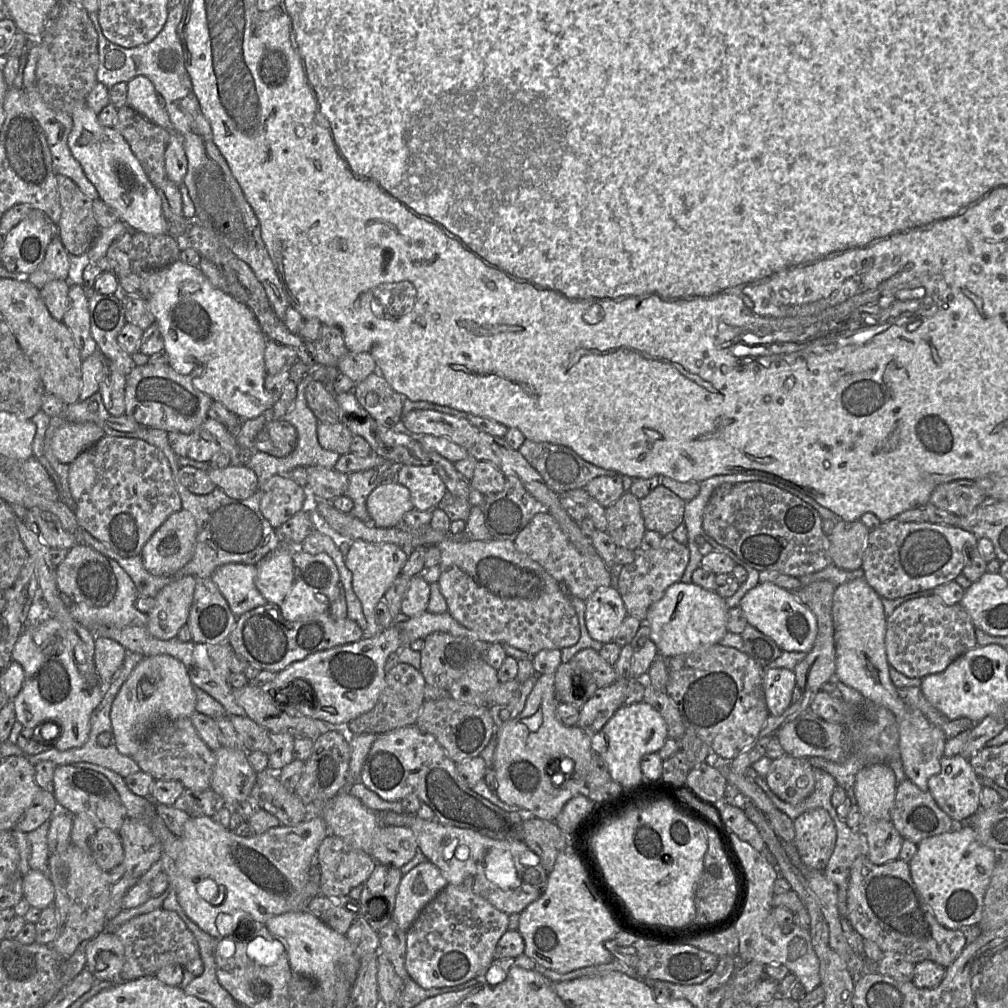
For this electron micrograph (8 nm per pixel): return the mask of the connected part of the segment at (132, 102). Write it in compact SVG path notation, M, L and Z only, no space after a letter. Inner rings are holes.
M139 75L127 82L127 105L148 121L162 128L171 129L170 118L164 104L147 77Z

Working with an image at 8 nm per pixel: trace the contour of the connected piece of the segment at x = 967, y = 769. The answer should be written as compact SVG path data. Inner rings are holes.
M943 756L939 773L928 779L928 791L949 817L967 822L980 808L982 785L969 759Z

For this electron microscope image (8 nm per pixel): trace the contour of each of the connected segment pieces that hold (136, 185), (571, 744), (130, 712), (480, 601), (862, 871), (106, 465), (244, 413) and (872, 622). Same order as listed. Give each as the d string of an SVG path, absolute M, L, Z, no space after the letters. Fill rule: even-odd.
M88 106L71 114L73 126L68 146L85 175L95 186L99 199L114 210L119 220L136 232L168 234L168 220L162 213L162 202L128 143L113 127L101 125Z
M555 673L541 674L522 712L496 727L497 744L492 765L497 782L495 793L500 800L549 821L555 821L567 801L585 793L593 754L591 738L594 734L585 732L577 725L565 726L560 723L556 718L556 707ZM562 758L574 762L571 772L563 773L557 769ZM549 765L553 766L551 771Z
M161 654L144 657L133 669L127 681L116 695L110 712L114 744L117 750L125 756L132 757L138 751L142 737L149 726L161 718L190 717L196 711L196 697L194 686L190 680L185 665L172 656Z
M472 506L469 518L466 521L466 527L463 531L463 537L468 540L455 540L452 538L439 542L436 546L441 552L440 558L440 577L438 580L440 591L444 596L449 614L462 626L477 634L479 639L489 644L509 644L517 649L527 652L534 656L541 650L555 650L568 648L575 645L581 635L579 619L571 601L561 592L559 583L537 562L530 559L527 555L517 550L514 541L493 539L485 525L483 510L479 506Z
M867 855L855 859L850 870L846 918L863 939L875 942L884 953L898 953L913 964L931 960L947 968L968 944L962 930L947 929L937 922L911 878L909 864L900 858L882 865L873 864Z
M104 436L69 464L68 481L76 503L74 514L80 527L123 557L140 555L161 524L182 509L168 459L159 448L139 438Z
M181 260L160 269L144 271L140 277L147 287L146 300L163 337L168 364L178 374L189 377L196 389L210 396L213 401L222 403L242 420L256 418L274 406L264 388L264 355L269 338L247 305L214 287L198 266L185 264Z
M864 577L843 583L833 594L832 618L834 624L836 677L857 690L865 699L889 709L898 719L903 718L907 705L898 695L898 689L889 675L889 663L885 650L886 616L881 598Z

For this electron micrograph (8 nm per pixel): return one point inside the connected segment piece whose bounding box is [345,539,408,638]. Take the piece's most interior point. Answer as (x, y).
(374, 566)

